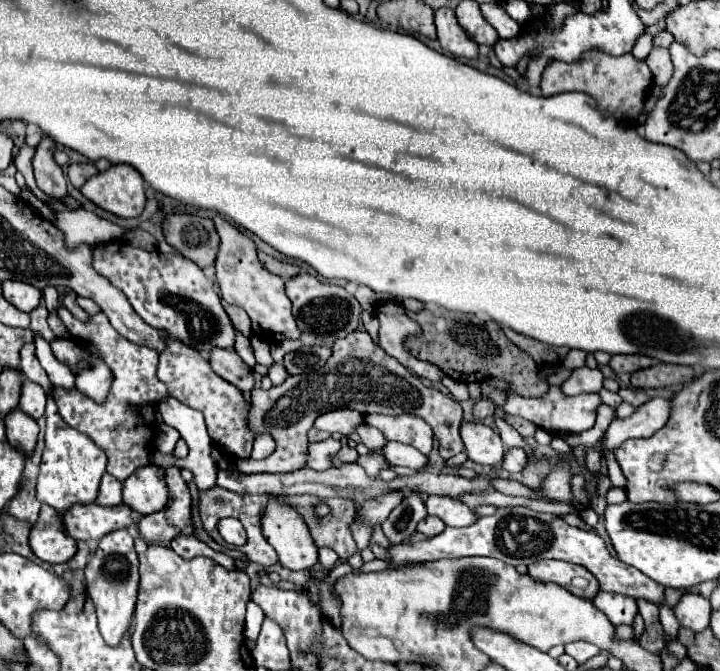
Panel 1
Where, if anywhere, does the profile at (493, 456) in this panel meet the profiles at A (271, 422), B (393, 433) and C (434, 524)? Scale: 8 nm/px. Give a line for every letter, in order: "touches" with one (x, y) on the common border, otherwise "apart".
A: touches (460, 436)
B: apart
C: apart

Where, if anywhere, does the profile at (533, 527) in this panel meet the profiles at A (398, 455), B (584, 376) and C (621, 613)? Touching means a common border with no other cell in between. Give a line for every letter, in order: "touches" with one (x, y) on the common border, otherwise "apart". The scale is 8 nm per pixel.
A: apart
B: apart
C: touches (620, 593)

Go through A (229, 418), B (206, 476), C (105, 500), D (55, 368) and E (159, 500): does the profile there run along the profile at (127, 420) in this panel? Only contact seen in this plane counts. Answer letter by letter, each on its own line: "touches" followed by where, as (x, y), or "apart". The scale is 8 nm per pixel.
A: touches (159, 378)
B: touches (149, 456)
C: touches (114, 477)
D: touches (63, 386)
E: touches (135, 471)

